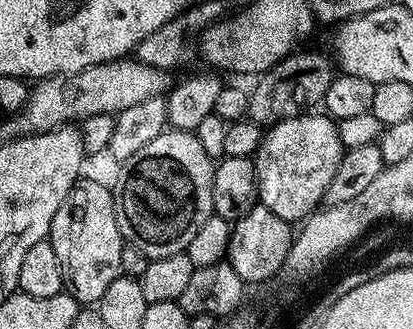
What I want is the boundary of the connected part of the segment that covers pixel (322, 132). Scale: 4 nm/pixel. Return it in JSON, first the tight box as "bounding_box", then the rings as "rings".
{"bounding_box":[254,112,344,224],"rings":[[[303,112],[297,118],[286,118],[269,127],[262,139],[262,147],[259,148],[254,158],[254,167],[258,173],[259,203],[272,212],[276,212],[276,216],[280,216],[285,222],[291,224],[309,218],[319,209],[320,203],[326,197],[328,184],[332,184],[338,171],[338,165],[342,163],[344,153],[344,145],[338,135],[335,119],[322,112],[310,113],[314,112]]]}

